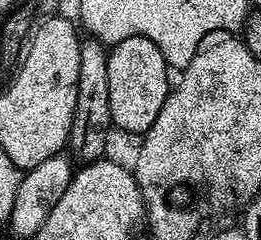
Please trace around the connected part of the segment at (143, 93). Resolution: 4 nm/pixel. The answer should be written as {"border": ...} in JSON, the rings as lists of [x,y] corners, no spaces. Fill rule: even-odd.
{"border":[[[125,37],[125,41],[114,44],[107,53],[109,69],[109,113],[116,128],[128,131],[136,137],[142,136],[157,121],[161,105],[165,105],[173,86],[167,80],[169,68],[161,49],[145,37]]]}

